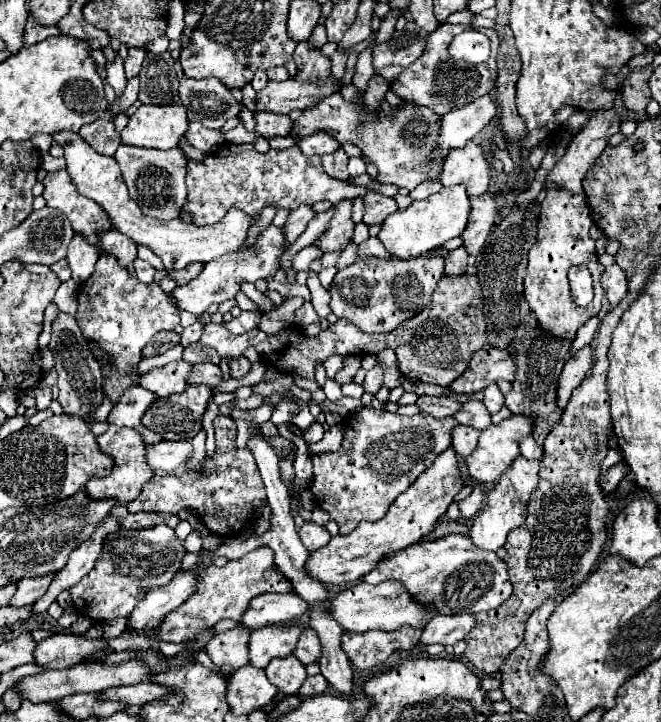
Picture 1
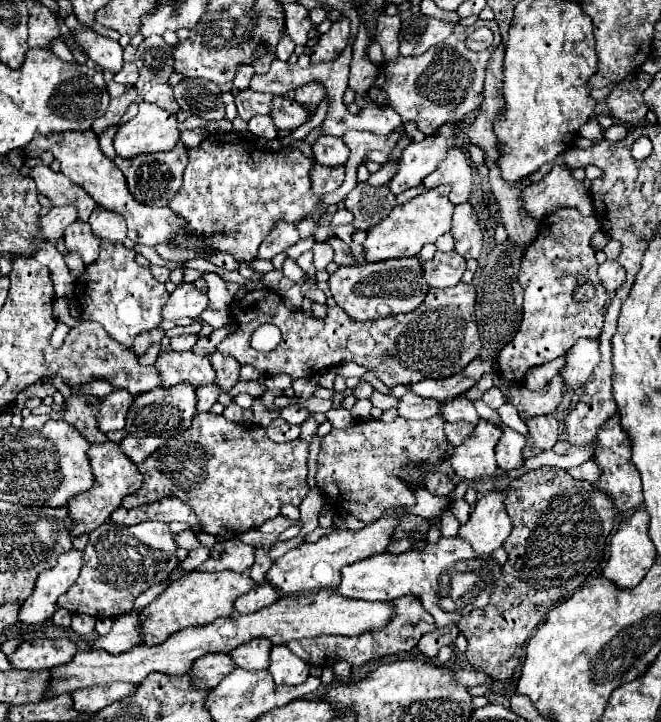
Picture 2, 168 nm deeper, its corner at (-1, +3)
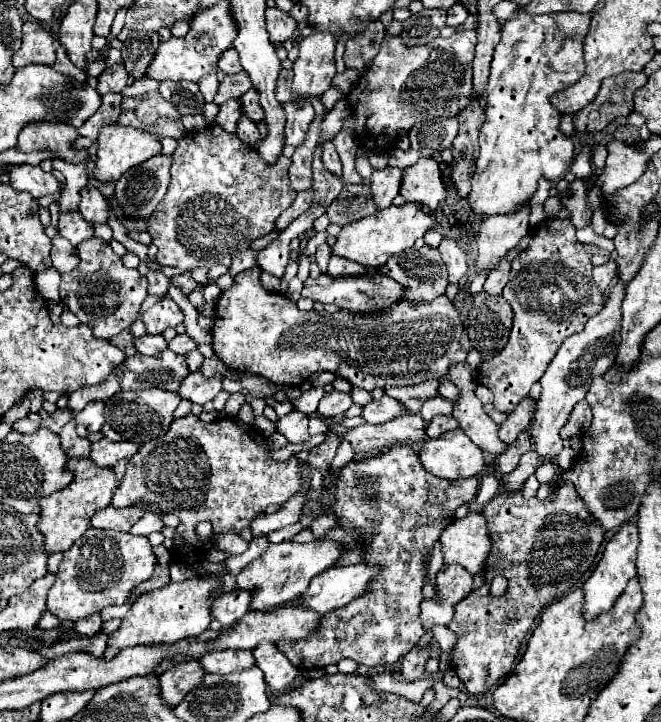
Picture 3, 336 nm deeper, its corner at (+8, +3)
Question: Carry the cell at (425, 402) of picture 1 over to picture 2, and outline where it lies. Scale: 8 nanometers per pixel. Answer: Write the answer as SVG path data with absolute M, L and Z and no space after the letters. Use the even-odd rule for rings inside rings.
M407 392L397 404L397 414L401 418L409 418L409 420L425 420L431 416L439 416L441 408L443 408L443 404L437 400L421 398L413 392Z

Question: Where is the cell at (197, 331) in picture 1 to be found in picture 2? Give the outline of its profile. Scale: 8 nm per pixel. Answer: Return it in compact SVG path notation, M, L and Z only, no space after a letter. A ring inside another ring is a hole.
M181 334L181 336L173 336L173 338L169 340L171 348L173 348L173 350L177 350L177 352L183 352L183 350L191 350L191 348L195 346L195 342L197 342L197 336L195 336L195 334L189 334L189 336Z

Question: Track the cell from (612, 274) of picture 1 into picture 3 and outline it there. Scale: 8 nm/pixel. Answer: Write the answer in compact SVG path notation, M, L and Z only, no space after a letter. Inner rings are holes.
M608 260L604 266L594 266L592 274L594 274L594 282L600 286L600 290L606 290L614 284L616 280L616 262Z

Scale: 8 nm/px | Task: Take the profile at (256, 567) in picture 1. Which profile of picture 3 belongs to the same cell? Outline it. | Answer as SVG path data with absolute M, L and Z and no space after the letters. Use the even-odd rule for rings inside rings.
M196 576L184 582L170 582L160 590L152 590L142 594L128 614L122 618L122 624L108 638L108 648L104 658L114 658L122 648L136 644L156 644L156 642L178 642L184 638L196 638L202 634L212 620L212 604L216 600L216 592L222 590L222 580L218 576Z

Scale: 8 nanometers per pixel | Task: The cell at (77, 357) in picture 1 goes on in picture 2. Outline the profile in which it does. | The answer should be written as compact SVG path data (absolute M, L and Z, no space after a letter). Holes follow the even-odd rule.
M73 394L67 400L67 410L65 410L65 422L71 424L73 428L79 430L79 434L89 442L105 442L107 436L103 432L97 430L95 424L95 414L99 412L101 400L95 396L87 396L87 394Z

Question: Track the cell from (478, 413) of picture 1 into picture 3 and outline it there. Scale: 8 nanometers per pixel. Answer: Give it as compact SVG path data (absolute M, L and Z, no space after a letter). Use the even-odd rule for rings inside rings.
M436 396L436 398L428 400L428 402L424 402L424 406L420 408L418 414L424 418L424 422L430 422L430 420L432 420L434 416L438 416L438 414L450 416L452 410L454 410L454 402L452 402L452 400L446 400L446 398L442 398L442 396Z

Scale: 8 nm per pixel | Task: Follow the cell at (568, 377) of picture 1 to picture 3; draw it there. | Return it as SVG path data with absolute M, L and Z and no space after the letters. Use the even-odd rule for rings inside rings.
M526 396L510 414L508 420L500 426L500 440L504 440L506 444L512 444L516 440L516 436L526 430L534 418L536 412L536 400Z

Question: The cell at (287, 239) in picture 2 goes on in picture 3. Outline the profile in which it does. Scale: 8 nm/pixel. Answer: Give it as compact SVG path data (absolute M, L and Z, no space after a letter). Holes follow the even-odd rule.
M248 248L248 250L246 250L246 252L242 252L240 256L236 256L236 260L232 260L230 274L232 274L232 276L236 276L236 274L240 274L240 272L246 272L246 270L250 270L250 268L258 266L256 256L258 256L258 250L254 250L254 248Z

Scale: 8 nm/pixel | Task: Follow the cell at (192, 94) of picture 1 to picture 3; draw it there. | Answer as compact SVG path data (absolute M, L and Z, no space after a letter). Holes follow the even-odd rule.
M160 82L158 92L164 100L174 104L174 108L180 114L202 114L204 112L204 98L200 94L200 88L196 82Z

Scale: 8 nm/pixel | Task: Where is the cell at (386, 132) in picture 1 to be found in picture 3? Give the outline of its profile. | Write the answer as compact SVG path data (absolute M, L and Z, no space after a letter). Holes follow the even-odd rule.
M254 88L248 90L240 100L242 100L244 114L246 114L250 120L254 120L254 122L262 122L262 120L264 120L266 112L264 112L264 108L260 106L260 94L258 94Z

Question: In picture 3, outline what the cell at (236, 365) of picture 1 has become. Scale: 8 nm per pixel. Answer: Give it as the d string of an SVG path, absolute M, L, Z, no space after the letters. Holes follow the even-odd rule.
M196 370L196 372L188 374L188 378L180 386L178 394L190 402L206 404L206 402L214 400L214 396L222 390L222 380L224 380L224 376L220 372L206 378L202 374L202 370Z

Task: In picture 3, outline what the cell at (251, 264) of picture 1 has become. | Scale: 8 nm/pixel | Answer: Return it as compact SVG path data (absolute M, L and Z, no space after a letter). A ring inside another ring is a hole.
M162 298L152 308L148 308L142 316L148 334L162 334L164 328L180 324L184 314L178 310L178 304L170 298Z

